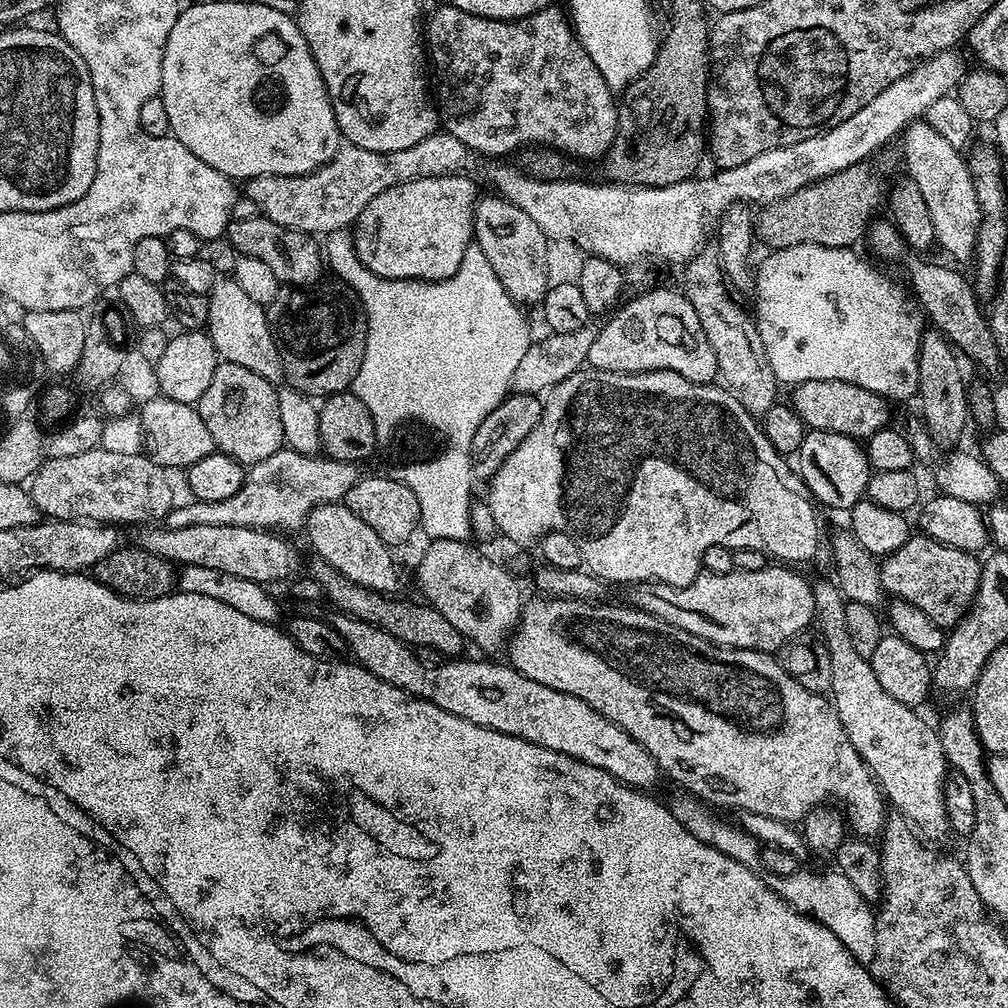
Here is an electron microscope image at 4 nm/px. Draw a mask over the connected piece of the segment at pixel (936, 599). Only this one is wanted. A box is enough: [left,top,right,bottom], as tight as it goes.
[879,534,981,630]

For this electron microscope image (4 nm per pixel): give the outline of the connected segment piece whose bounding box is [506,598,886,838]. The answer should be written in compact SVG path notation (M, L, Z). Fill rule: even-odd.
M536 598L525 603L521 613L518 631L511 641L512 653L506 657L507 663L521 672L526 678L534 682L542 682L542 686L550 686L550 690L562 690L562 694L574 694L574 698L582 698L586 706L594 706L598 714L610 718L630 738L634 738L656 759L656 766L665 777L677 780L685 793L707 802L709 805L721 804L724 808L736 808L740 812L766 814L770 818L778 818L785 822L800 822L814 809L827 805L829 801L842 803L842 811L857 837L876 838L881 835L886 819L886 797L876 783L872 771L864 765L864 759L854 750L846 730L836 713L836 705L827 695L806 690L786 670L782 670L779 659L766 652L756 652L753 648L722 648L712 644L709 640L698 638L662 618L652 616L649 612L642 612L635 606L615 608L604 602L589 602L587 600L569 600L567 598Z

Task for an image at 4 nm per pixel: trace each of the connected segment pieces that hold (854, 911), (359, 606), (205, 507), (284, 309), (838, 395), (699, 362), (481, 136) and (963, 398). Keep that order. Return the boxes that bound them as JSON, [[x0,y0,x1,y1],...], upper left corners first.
[[767,870,876,965],[310,562,466,658],[163,446,360,530],[266,282,368,398],[791,380,889,442],[587,288,717,384],[426,2,618,161],[918,330,970,445]]

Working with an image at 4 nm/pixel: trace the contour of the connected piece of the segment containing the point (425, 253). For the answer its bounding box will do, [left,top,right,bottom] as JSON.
[351,176,478,280]

